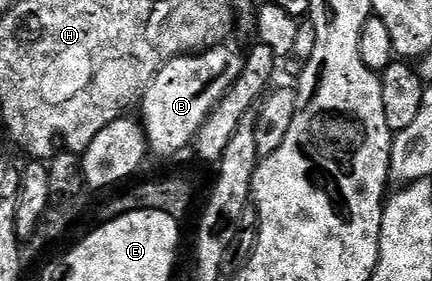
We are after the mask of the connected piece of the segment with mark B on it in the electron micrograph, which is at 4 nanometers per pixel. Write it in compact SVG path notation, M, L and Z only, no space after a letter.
M217 47L195 55L185 55L164 65L152 81L142 102L142 123L148 135L148 145L153 154L160 157L176 157L191 146L200 135L208 117L219 108L221 101L236 85L244 70L244 57L229 47Z

